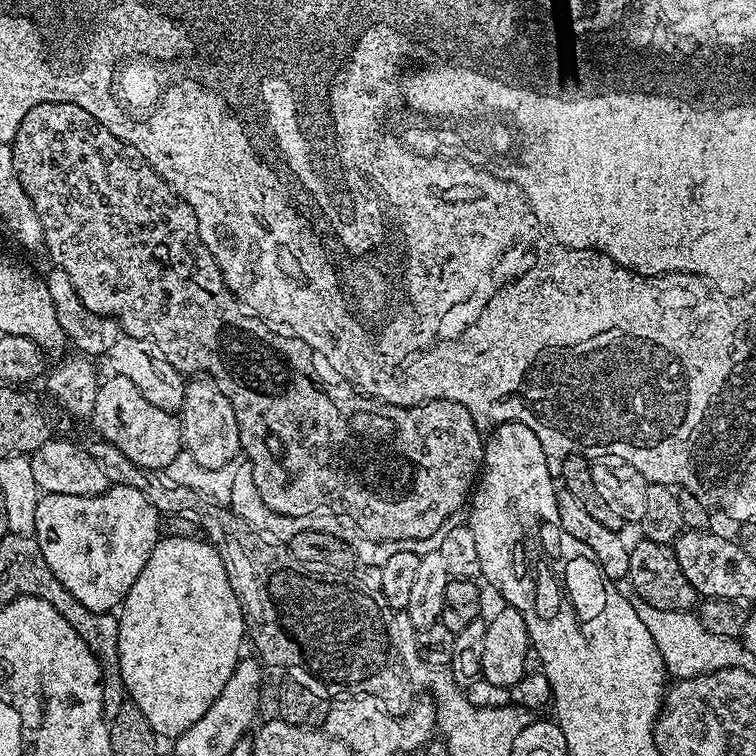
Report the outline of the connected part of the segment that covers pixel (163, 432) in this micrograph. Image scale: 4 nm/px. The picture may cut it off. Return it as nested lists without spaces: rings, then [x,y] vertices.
[[[115,374],[109,377],[109,380],[100,380],[98,398],[94,398],[94,410],[90,414],[93,426],[100,431],[97,433],[103,439],[114,442],[114,446],[118,446],[130,462],[143,468],[167,470],[182,450],[179,419],[173,413],[158,410],[154,402],[146,402],[130,378]]]

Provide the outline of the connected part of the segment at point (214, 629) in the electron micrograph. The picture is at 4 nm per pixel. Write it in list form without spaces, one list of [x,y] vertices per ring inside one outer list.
[[[164,536],[157,540],[150,558],[146,558],[146,566],[142,566],[142,574],[138,574],[134,586],[130,586],[130,594],[126,594],[124,603],[118,609],[118,619],[120,622],[118,626],[118,658],[120,659],[120,673],[122,674],[127,699],[134,706],[138,706],[138,710],[142,710],[142,714],[146,714],[146,722],[150,722],[150,726],[156,732],[157,737],[169,736],[169,738],[175,738],[181,736],[183,732],[190,730],[190,726],[194,726],[194,722],[198,722],[198,718],[202,718],[202,714],[206,714],[206,710],[210,710],[210,706],[214,706],[214,698],[218,698],[218,694],[222,694],[222,686],[226,686],[230,674],[234,674],[236,665],[242,659],[240,647],[246,644],[244,612],[240,609],[239,598],[236,597],[230,586],[226,566],[222,562],[216,547],[209,544],[207,539],[204,538]]]

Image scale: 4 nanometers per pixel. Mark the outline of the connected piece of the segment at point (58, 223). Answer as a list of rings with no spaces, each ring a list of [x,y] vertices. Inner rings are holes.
[[[42,102],[31,108],[26,114],[26,118],[22,118],[22,126],[18,126],[16,137],[12,139],[10,147],[14,170],[18,174],[18,182],[22,182],[22,190],[26,190],[26,194],[38,214],[38,222],[42,222],[43,247],[48,248],[51,263],[57,268],[66,270],[66,274],[70,274],[70,282],[74,282],[74,290],[78,290],[78,298],[82,298],[82,306],[86,306],[86,310],[94,310],[94,314],[116,317],[120,322],[120,330],[123,335],[133,336],[158,346],[158,350],[162,350],[166,362],[170,362],[170,366],[174,366],[174,370],[178,370],[182,374],[187,374],[189,377],[209,376],[214,382],[218,382],[218,386],[224,391],[226,398],[230,398],[230,402],[234,406],[234,418],[238,418],[240,450],[243,459],[249,460],[245,461],[252,470],[252,484],[256,488],[256,495],[260,497],[261,505],[267,511],[269,508],[270,511],[277,512],[280,516],[308,516],[311,512],[319,513],[321,510],[327,510],[332,514],[341,512],[348,519],[345,521],[355,528],[361,537],[372,542],[379,542],[381,540],[431,539],[449,523],[447,520],[460,507],[463,509],[469,503],[484,463],[486,440],[482,435],[480,425],[469,420],[464,408],[457,407],[456,404],[431,404],[431,407],[418,410],[418,416],[416,416],[418,432],[412,422],[414,416],[408,414],[408,430],[404,430],[402,438],[406,442],[410,442],[410,446],[400,448],[400,452],[406,450],[404,454],[410,458],[378,458],[378,456],[362,452],[362,448],[360,448],[360,452],[358,452],[358,448],[354,452],[354,436],[350,438],[350,430],[358,432],[358,424],[364,424],[364,422],[368,424],[368,418],[364,418],[358,412],[354,414],[354,418],[350,418],[348,400],[354,398],[352,392],[348,388],[328,387],[328,384],[321,383],[319,376],[316,376],[316,372],[312,369],[312,361],[309,359],[308,349],[304,344],[296,344],[296,338],[281,334],[276,330],[268,333],[270,328],[265,321],[253,318],[245,311],[240,301],[226,286],[218,262],[214,262],[210,250],[206,250],[206,246],[198,234],[198,222],[194,218],[190,206],[182,203],[180,197],[172,191],[172,187],[149,166],[146,158],[142,158],[142,154],[138,154],[138,150],[134,150],[134,146],[130,146],[125,140],[119,140],[117,136],[110,134],[110,130],[106,130],[106,126],[102,126],[93,116],[86,114],[86,110],[82,110],[82,106],[70,102]]]

